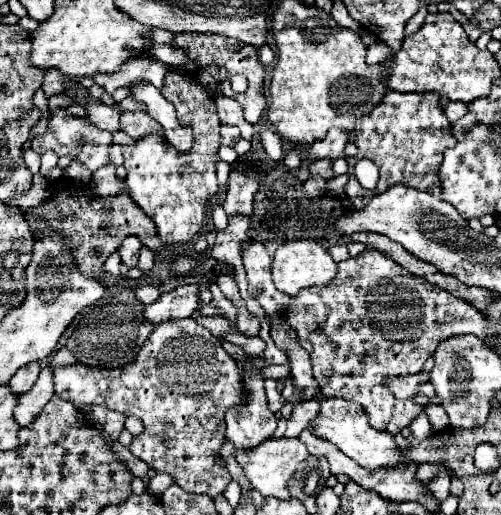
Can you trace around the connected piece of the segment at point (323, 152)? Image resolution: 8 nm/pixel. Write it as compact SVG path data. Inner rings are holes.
M395 90L387 92L387 98L383 98L383 104L373 108L371 114L363 116L359 120L359 132L343 132L339 128L333 128L327 132L323 140L315 140L307 146L307 152L311 158L345 158L349 166L361 158L369 158L377 164L381 176L377 190L365 190L357 182L357 178L349 172L349 182L345 186L347 198L355 208L367 206L375 194L387 190L389 186L403 184L403 186L421 186L419 190L425 190L429 194L435 194L437 198L443 196L441 182L439 182L439 164L443 160L443 152L447 148L453 148L457 144L455 134L451 132L449 120L443 112L443 106L439 104L437 92L421 92L421 94L401 94ZM353 142L357 144L359 152L355 158L347 158L343 154L343 144Z

